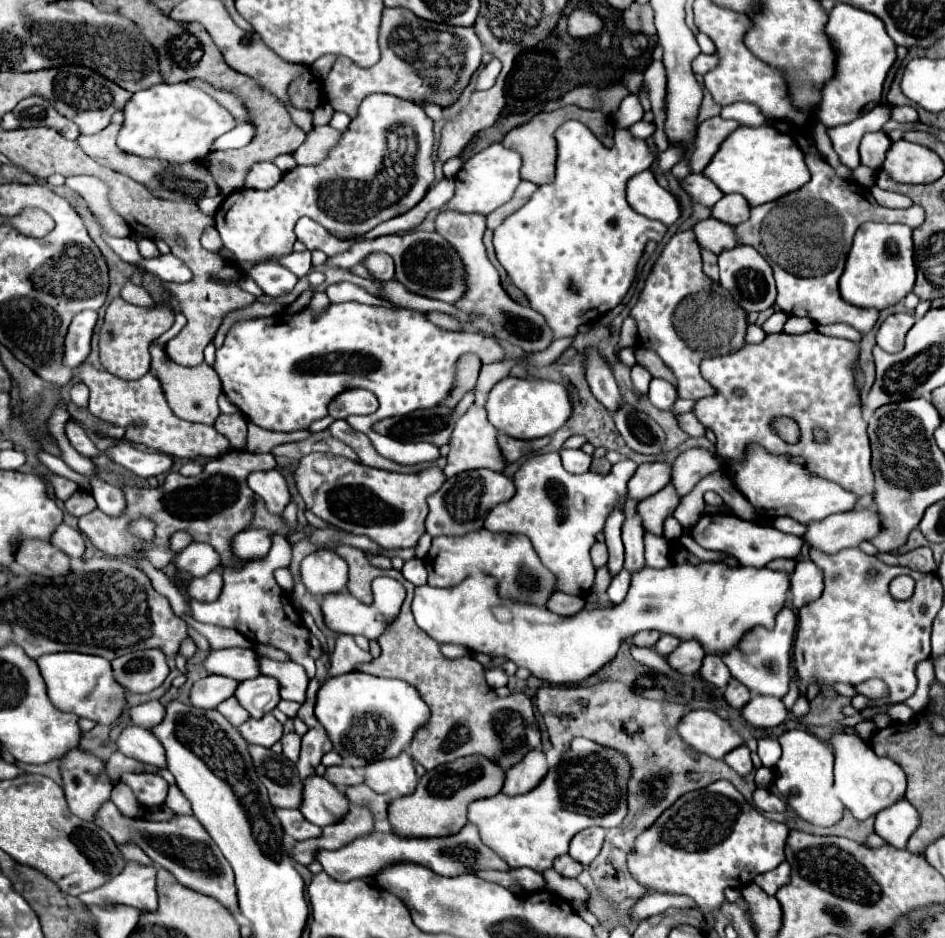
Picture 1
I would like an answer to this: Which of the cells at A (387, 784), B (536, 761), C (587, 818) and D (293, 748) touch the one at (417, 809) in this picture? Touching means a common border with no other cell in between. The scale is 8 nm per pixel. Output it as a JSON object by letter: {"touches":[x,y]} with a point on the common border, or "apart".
{"A":{"touches":[410,792]},"B":{"touches":[504,780]},"C":{"touches":[476,800]},"D":"apart"}

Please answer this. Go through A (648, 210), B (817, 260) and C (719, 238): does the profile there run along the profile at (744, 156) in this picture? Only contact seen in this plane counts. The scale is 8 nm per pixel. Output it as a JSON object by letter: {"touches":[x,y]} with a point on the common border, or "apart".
{"A":"apart","B":{"touches":[794,190]},"C":"apart"}

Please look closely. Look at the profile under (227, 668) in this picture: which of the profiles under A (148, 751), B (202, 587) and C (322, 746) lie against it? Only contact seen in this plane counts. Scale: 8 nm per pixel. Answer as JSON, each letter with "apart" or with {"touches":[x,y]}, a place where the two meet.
{"A":"apart","B":"apart","C":"apart"}

